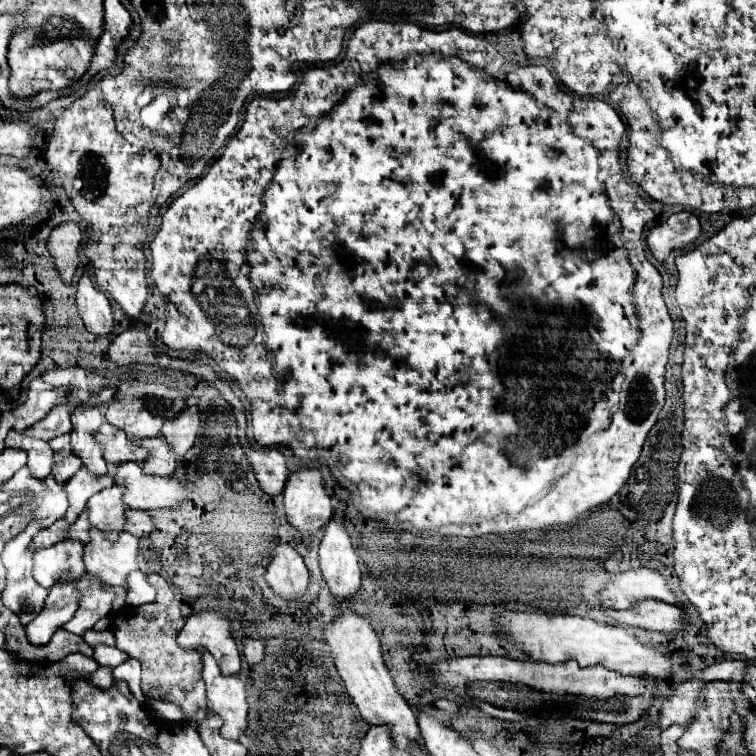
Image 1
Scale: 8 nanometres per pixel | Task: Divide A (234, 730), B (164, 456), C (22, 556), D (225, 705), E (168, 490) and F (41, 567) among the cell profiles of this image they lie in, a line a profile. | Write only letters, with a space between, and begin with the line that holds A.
A D
B
C
E
F

